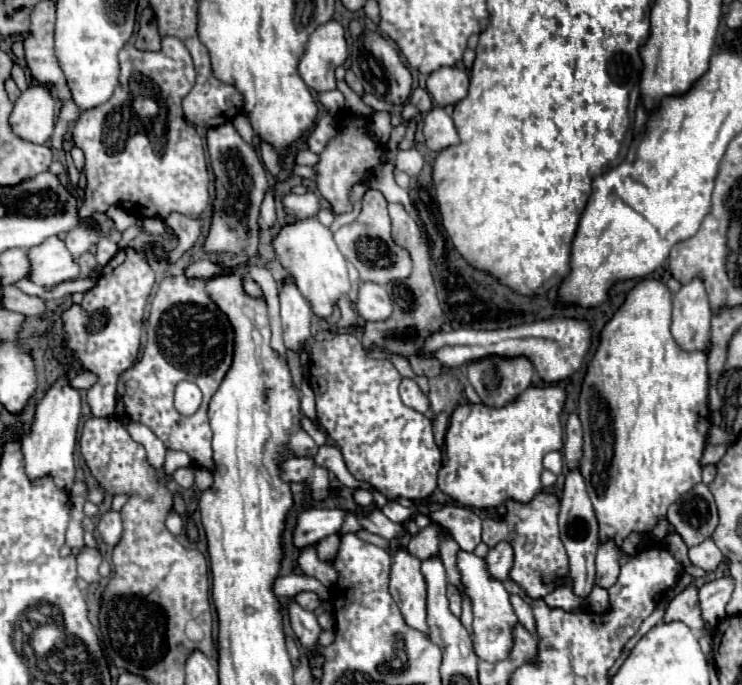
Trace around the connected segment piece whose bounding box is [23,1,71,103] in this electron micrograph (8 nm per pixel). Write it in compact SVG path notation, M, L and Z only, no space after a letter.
M39 1L31 11L31 29L23 45L35 81L39 85L49 85L53 95L61 103L65 103L71 99L71 89L55 59L53 27L55 27L55 3Z

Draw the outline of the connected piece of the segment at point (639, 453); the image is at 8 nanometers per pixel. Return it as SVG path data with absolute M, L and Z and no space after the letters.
M657 279L637 281L599 335L599 347L587 365L577 403L577 415L583 423L583 457L579 469L599 521L599 541L617 537L617 545L621 545L631 531L651 531L677 497L701 483L699 459L711 425L707 389L707 353L685 351L671 335L669 287Z

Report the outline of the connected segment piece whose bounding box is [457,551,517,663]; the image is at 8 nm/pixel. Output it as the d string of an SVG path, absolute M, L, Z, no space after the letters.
M457 551L457 569L461 573L461 583L463 583L463 591L471 601L471 609L473 609L473 649L475 655L481 661L503 661L511 649L513 643L513 635L511 629L517 623L517 617L513 613L513 607L509 603L509 593L505 591L503 583L497 581L485 559L471 555L467 551Z

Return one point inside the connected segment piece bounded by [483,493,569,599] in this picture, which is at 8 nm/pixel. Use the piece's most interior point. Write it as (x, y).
(540, 557)

